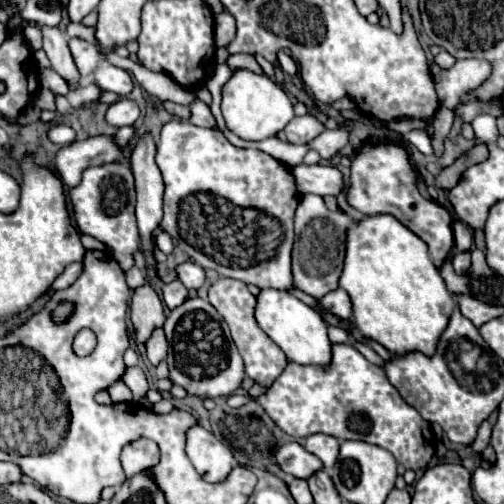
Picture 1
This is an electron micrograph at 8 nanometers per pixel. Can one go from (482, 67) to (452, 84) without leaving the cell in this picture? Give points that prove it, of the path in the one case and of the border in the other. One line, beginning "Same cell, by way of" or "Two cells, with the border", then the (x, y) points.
Same cell, by way of (466, 76)

